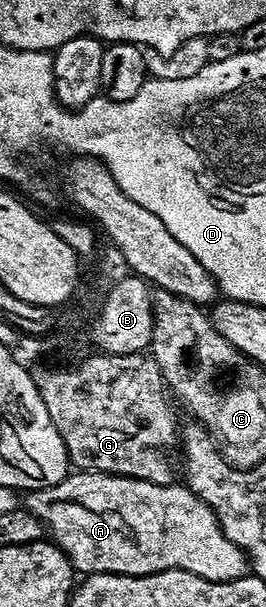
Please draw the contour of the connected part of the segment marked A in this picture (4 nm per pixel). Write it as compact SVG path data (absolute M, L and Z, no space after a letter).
M76 470L54 486L29 491L23 497L22 504L23 507L27 508L29 512L33 512L42 521L51 543L67 554L68 561L72 563L73 569L80 574L105 572L106 574L145 576L146 574L154 574L162 570L186 570L190 574L198 574L198 578L206 578L214 582L224 582L226 580L236 580L239 576L245 575L250 568L248 557L244 555L243 550L238 546L234 546L234 542L230 542L230 538L226 538L226 534L222 534L222 526L218 522L216 515L210 510L210 506L206 506L206 502L202 502L202 498L198 498L187 486L180 482L155 484L154 482L146 482L145 480L130 478L129 476L115 476L105 472L82 472Z

